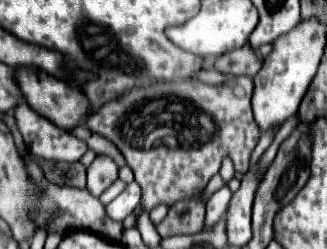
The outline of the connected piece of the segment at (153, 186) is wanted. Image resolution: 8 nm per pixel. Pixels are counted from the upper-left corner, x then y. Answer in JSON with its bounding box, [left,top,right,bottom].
[88,77,260,219]

